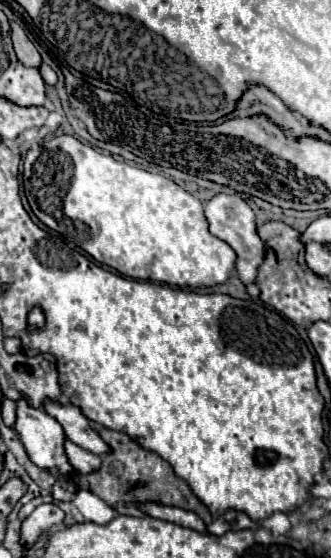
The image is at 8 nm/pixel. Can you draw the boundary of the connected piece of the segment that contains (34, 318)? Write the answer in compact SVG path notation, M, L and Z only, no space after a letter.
M32 308L30 312L28 312L28 330L32 332L32 330L38 330L38 328L42 328L44 326L44 312L40 310L40 308Z

